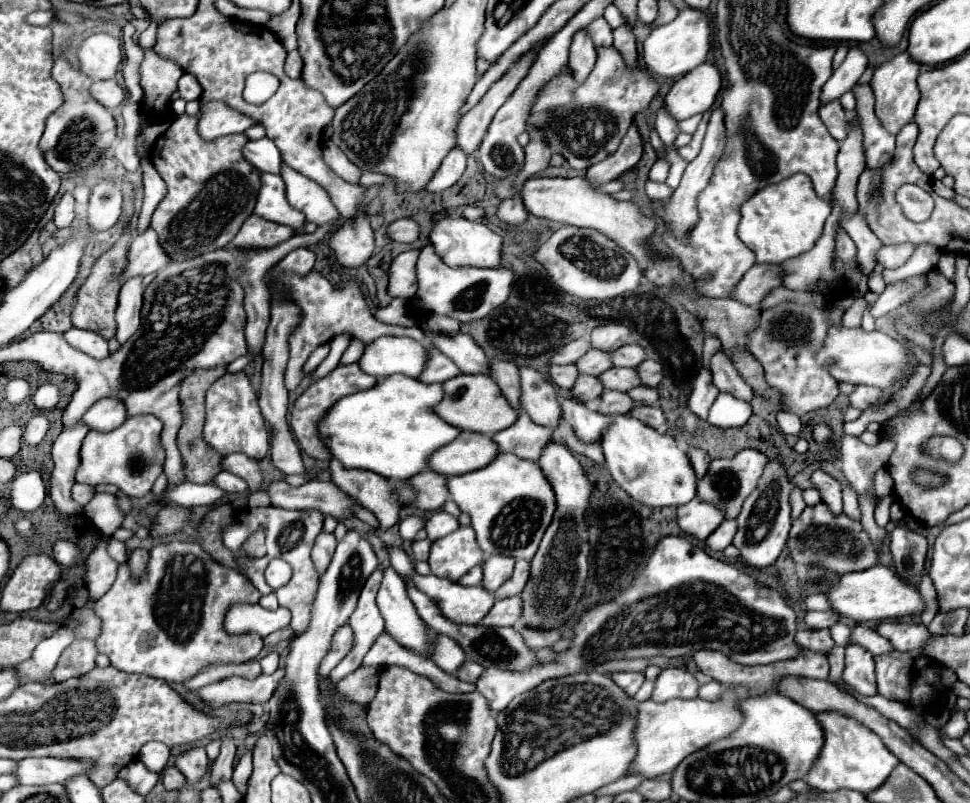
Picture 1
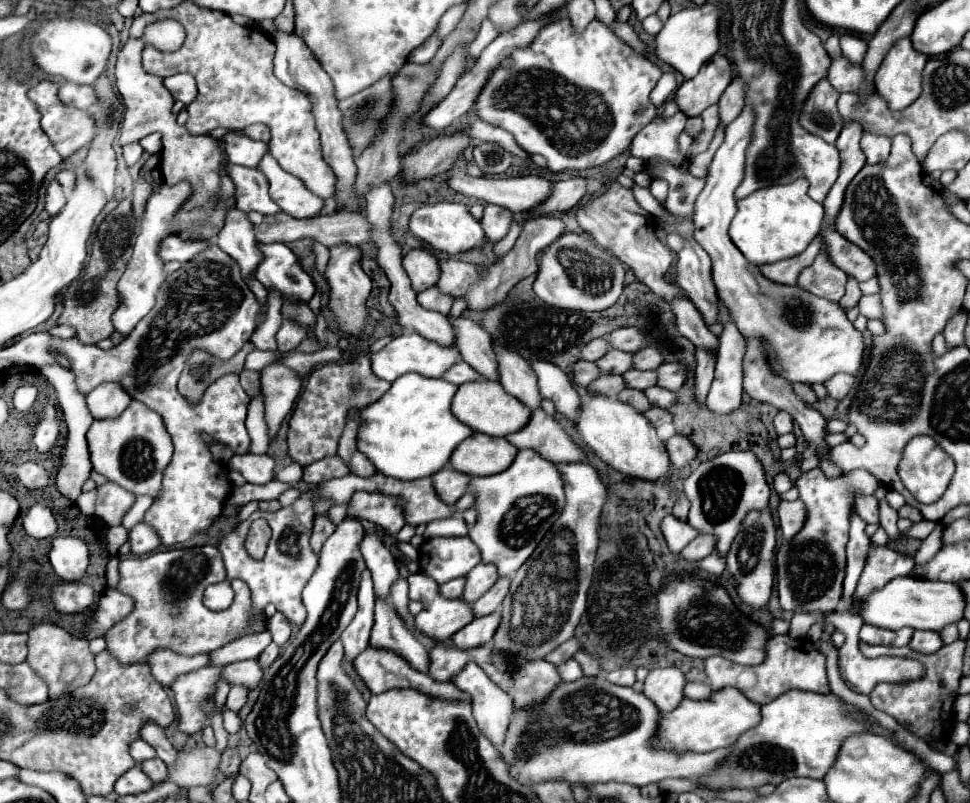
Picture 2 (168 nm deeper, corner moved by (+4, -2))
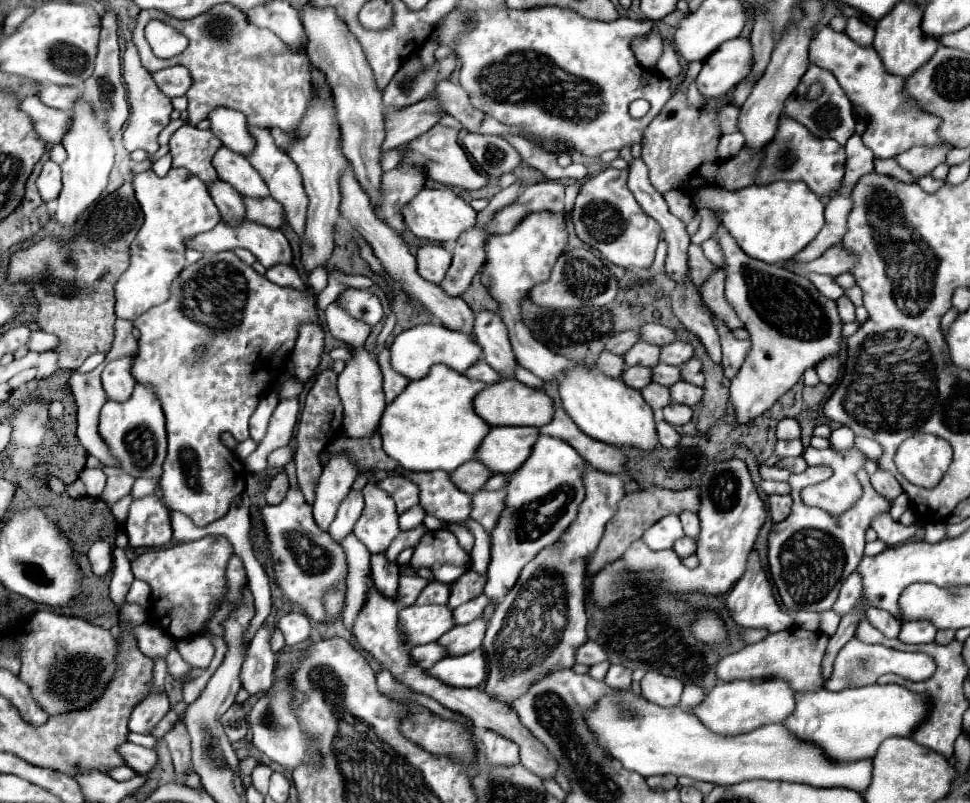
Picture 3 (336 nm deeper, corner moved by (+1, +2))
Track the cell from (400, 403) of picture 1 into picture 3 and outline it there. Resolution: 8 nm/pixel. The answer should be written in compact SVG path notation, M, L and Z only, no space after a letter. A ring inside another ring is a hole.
M433 365L431 371L417 381L409 381L405 391L385 407L383 417L379 421L379 435L383 441L383 451L395 459L407 471L453 471L457 465L475 457L475 449L483 441L483 435L489 433L489 425L475 415L473 397L485 387L481 381L471 381L465 375L445 367Z

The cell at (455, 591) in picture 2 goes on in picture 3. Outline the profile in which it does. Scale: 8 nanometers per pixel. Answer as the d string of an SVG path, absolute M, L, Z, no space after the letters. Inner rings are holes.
M431 581L419 595L417 599L417 605L429 605L429 603L447 603L449 599L449 593L451 593L451 585L447 583L439 583L439 581Z

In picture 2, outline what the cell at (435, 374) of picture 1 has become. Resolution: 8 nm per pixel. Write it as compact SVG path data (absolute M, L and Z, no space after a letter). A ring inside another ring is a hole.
M458 361L452 369L448 369L448 371L444 373L442 379L450 381L450 383L454 383L454 385L462 385L462 383L468 383L468 381L480 381L482 375L478 375L478 373L476 373L472 367L468 367L464 361Z

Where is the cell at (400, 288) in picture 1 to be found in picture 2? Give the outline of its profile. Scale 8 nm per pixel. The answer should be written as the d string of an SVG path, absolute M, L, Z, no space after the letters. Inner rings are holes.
M412 249L404 257L404 269L412 279L412 287L416 293L432 287L440 279L438 259L426 249Z

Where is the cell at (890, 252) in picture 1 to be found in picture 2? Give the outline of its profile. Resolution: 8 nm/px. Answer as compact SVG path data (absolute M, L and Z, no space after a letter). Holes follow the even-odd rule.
M822 225L822 237L826 241L826 253L828 259L842 269L846 275L852 275L858 281L868 281L870 277L876 275L876 265L874 261L854 243L848 243L834 225Z

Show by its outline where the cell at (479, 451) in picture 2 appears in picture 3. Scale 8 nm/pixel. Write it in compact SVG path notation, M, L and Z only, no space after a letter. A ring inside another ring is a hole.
M493 427L475 451L475 459L493 473L507 475L521 467L539 437L535 427Z

